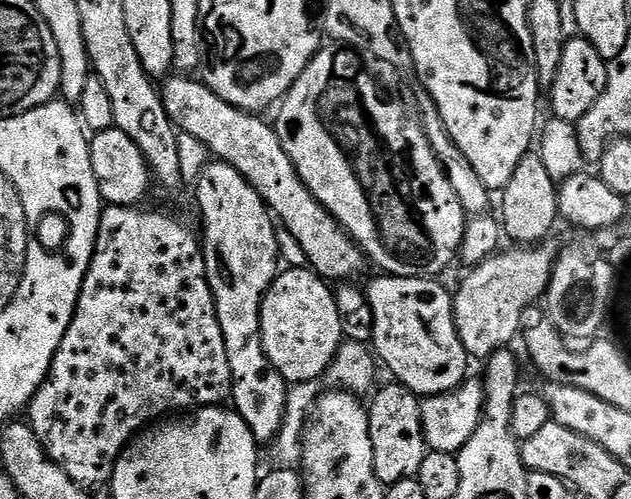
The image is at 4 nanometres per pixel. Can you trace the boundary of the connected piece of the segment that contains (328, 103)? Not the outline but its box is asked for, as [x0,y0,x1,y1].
[275,43,467,278]

